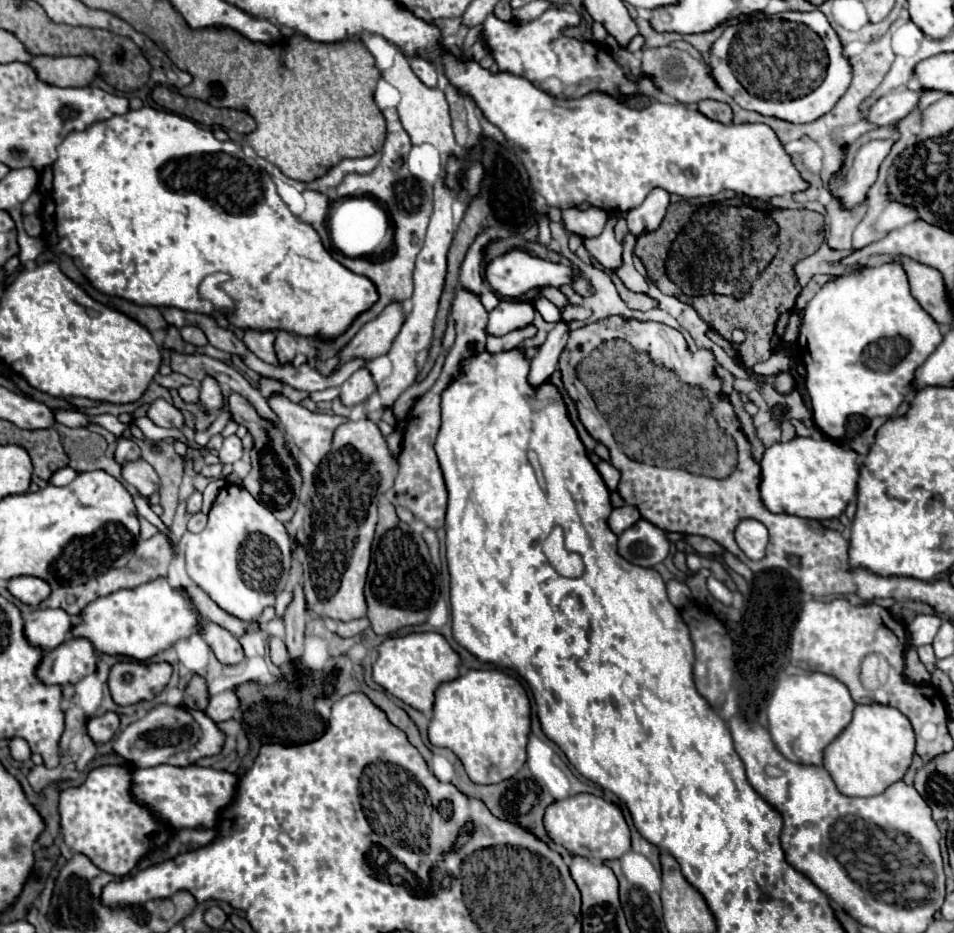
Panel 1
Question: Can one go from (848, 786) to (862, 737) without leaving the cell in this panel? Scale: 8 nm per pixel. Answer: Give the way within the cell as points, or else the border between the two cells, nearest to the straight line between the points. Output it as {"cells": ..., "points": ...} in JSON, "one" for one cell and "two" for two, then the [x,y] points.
{"cells":"one","points":[[861,784],[865,769]]}

